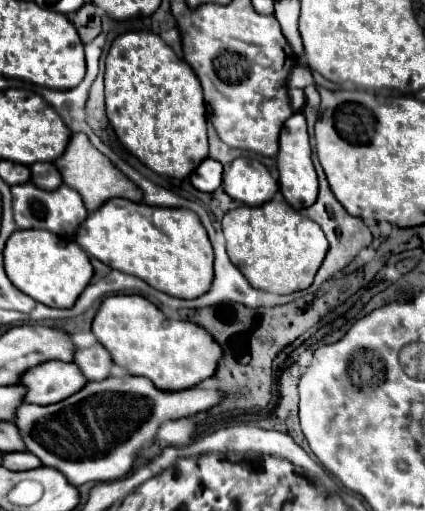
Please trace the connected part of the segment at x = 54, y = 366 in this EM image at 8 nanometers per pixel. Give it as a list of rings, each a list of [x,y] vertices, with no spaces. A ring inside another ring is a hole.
[[[47,361],[43,365],[37,365],[37,369],[29,369],[23,375],[23,383],[29,393],[27,393],[27,403],[37,403],[37,405],[49,405],[49,403],[59,403],[71,395],[75,395],[77,391],[81,391],[85,387],[87,379],[83,375],[83,371],[75,365],[75,363],[61,363],[61,361]]]

